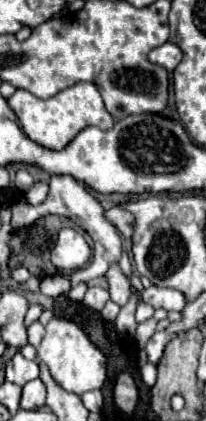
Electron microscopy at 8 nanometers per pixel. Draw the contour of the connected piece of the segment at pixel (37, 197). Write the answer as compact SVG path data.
M34 183L32 189L28 191L28 203L38 205L46 199L46 195L48 195L48 185L46 183Z

